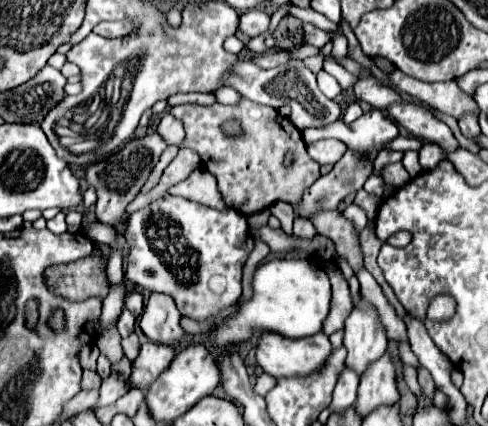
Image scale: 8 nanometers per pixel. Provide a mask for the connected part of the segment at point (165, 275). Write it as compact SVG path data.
M166 194L164 200L132 212L124 228L124 238L130 244L126 278L148 290L172 296L182 316L206 320L240 300L242 268L254 250L246 216L236 210L220 212Z

